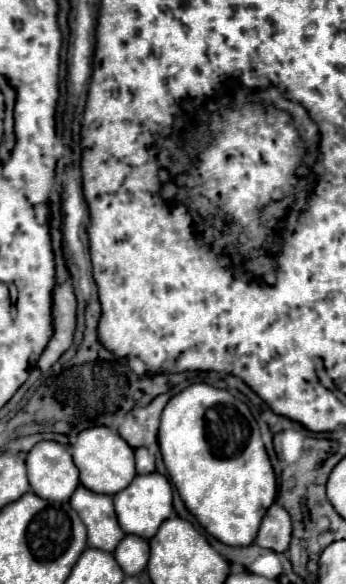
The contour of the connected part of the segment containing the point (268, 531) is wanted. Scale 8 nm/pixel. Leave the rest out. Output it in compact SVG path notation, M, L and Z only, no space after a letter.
M274 502L262 520L256 544L274 552L284 552L290 544L290 534L292 534L290 514L284 510L284 506Z

